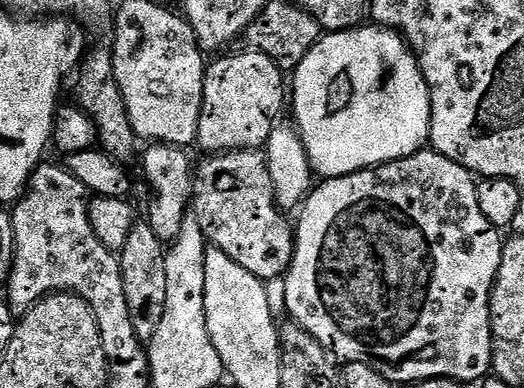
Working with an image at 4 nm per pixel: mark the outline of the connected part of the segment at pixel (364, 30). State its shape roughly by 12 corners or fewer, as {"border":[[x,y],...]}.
{"border":[[379,24],[325,33],[290,78],[324,180],[414,156],[432,101]]}

